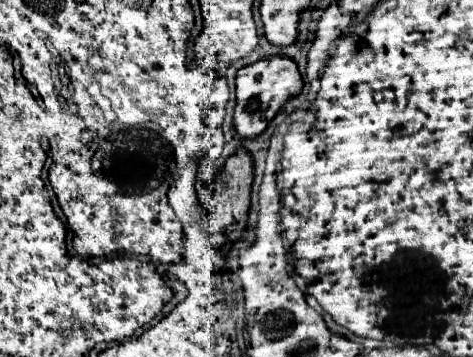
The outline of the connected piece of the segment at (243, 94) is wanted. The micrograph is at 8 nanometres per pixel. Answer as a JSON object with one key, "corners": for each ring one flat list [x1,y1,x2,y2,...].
{"corners":[[273,56,269,60,259,60,251,66,245,66,237,72,237,106,235,106,235,114,233,114,233,126,237,130,237,134,241,138,257,138,259,134,265,132,265,128,269,126,269,122,275,118,275,114,295,96,295,92,303,90,303,80,297,72,297,64,289,58,281,58,281,56]]}

